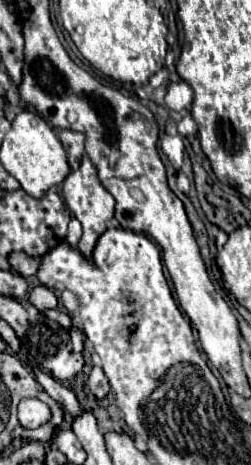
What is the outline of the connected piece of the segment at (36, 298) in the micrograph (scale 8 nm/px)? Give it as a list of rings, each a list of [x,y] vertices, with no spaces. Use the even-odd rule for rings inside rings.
[[[39,285],[35,287],[31,293],[29,293],[29,301],[39,309],[39,311],[45,311],[45,309],[55,309],[57,307],[57,297],[51,289]]]

